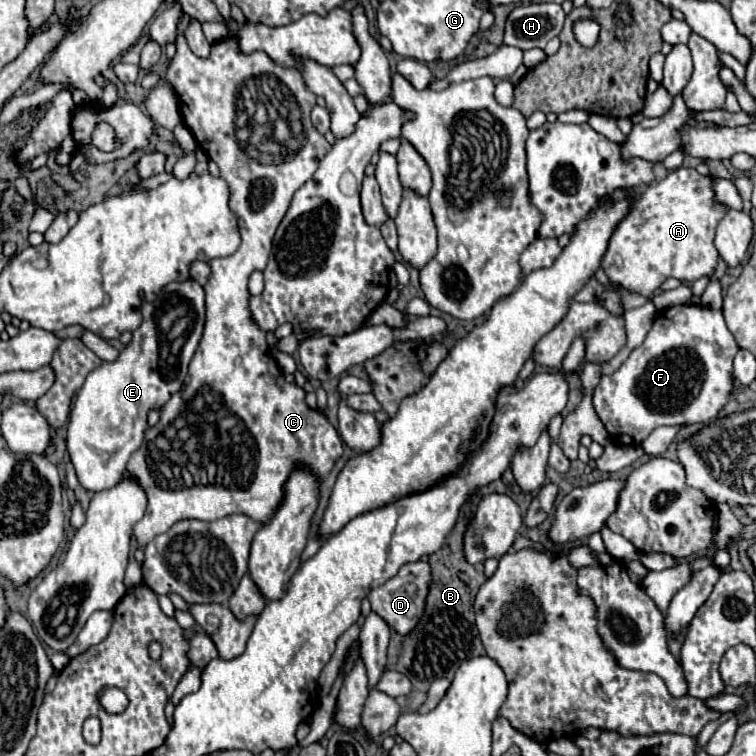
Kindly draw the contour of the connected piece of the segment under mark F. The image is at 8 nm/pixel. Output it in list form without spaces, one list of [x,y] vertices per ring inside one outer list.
[[[686,303],[660,311],[644,343],[616,373],[604,375],[594,391],[594,409],[612,441],[640,445],[660,425],[706,425],[716,419],[732,393],[732,359],[738,349],[718,309]]]

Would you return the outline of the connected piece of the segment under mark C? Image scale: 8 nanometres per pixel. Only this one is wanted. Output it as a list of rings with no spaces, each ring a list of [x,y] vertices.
[[[184,17],[180,23],[176,55],[166,67],[164,83],[170,85],[180,99],[182,123],[192,131],[196,143],[218,165],[220,177],[230,185],[230,209],[234,209],[234,217],[238,217],[242,241],[236,253],[208,263],[212,271],[204,285],[206,327],[190,361],[188,379],[164,409],[160,409],[158,425],[146,429],[142,445],[134,457],[130,457],[130,465],[126,465],[122,473],[122,479],[134,477],[148,497],[146,513],[134,525],[132,533],[142,549],[156,535],[168,531],[182,519],[214,521],[232,513],[242,513],[258,523],[266,523],[280,505],[284,483],[296,463],[308,463],[318,477],[326,477],[342,455],[342,441],[326,415],[304,403],[306,393],[302,387],[284,381],[264,331],[258,329],[248,307],[250,273],[266,267],[272,237],[290,207],[292,195],[314,175],[322,157],[330,151],[330,143],[310,121],[316,95],[306,89],[298,69],[282,69],[282,65],[274,65],[266,53],[238,53],[238,41],[234,41],[234,37],[212,43],[210,57],[206,59],[194,55],[184,39],[184,25],[188,25],[188,19],[190,17]]]

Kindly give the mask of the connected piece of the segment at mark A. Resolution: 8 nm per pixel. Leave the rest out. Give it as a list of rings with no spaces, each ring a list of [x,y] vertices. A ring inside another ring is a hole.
[[[676,169],[668,173],[666,179],[660,183],[650,185],[636,195],[634,209],[624,217],[624,221],[616,227],[608,251],[602,259],[602,269],[608,275],[610,283],[622,285],[628,291],[634,291],[644,297],[652,297],[654,291],[662,285],[666,277],[678,277],[680,281],[692,283],[700,277],[712,277],[718,265],[718,251],[714,249],[714,229],[718,221],[724,217],[728,211],[722,205],[716,205],[712,201],[714,193],[710,187],[712,179],[700,175],[696,169]]]

